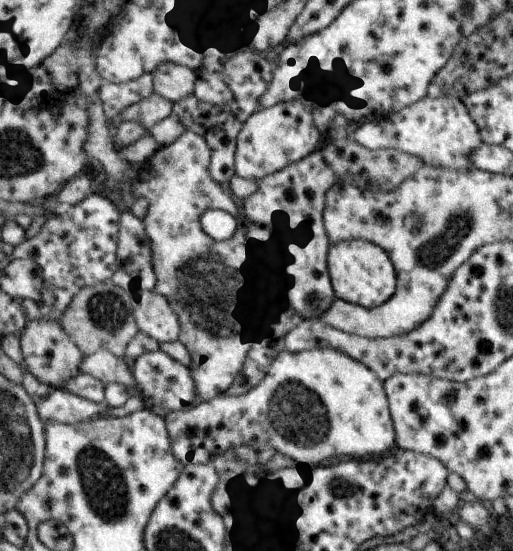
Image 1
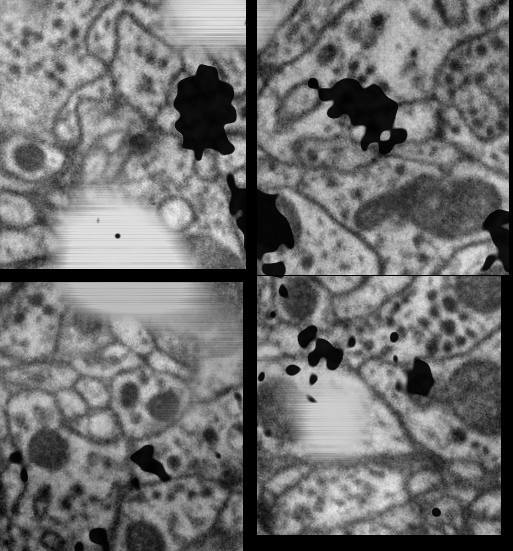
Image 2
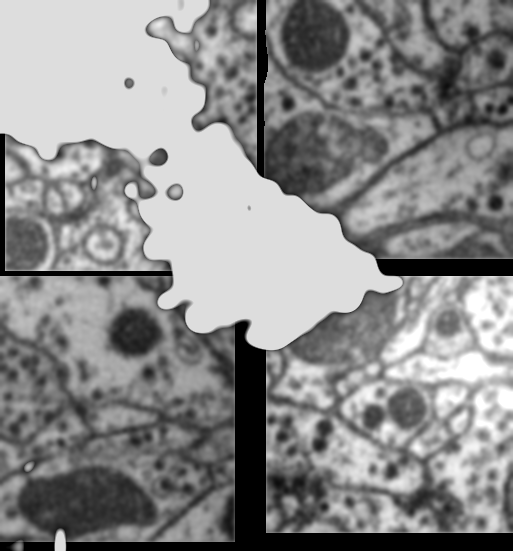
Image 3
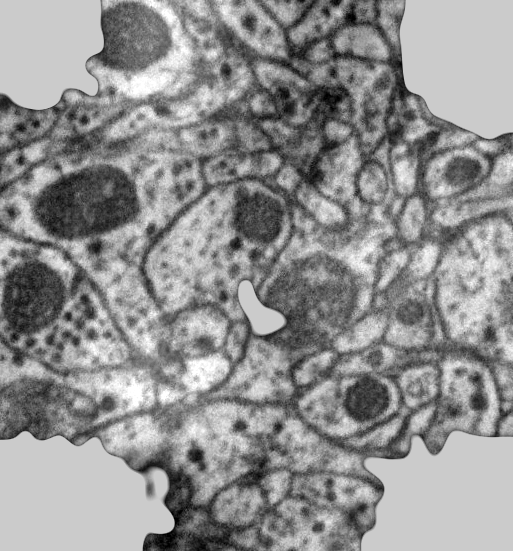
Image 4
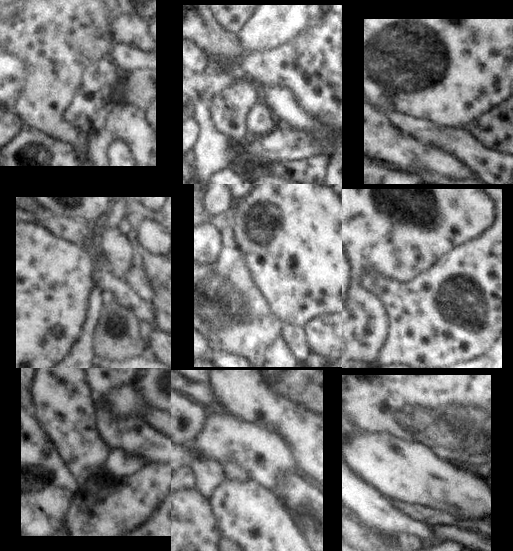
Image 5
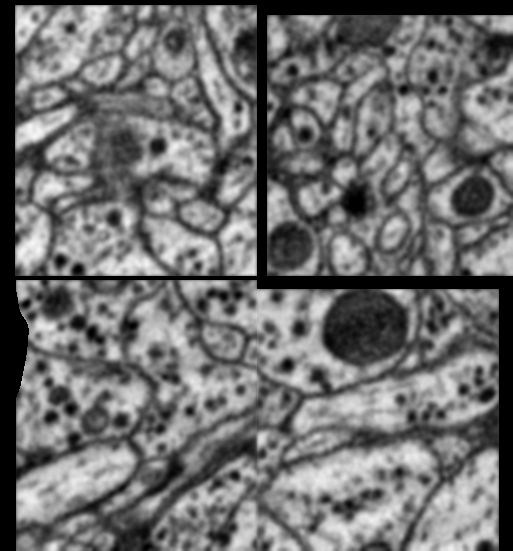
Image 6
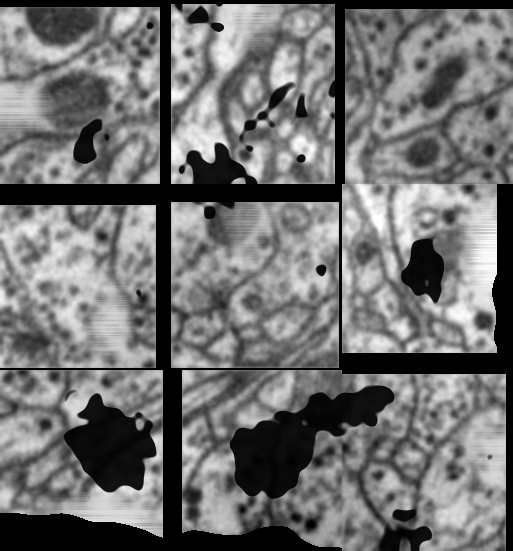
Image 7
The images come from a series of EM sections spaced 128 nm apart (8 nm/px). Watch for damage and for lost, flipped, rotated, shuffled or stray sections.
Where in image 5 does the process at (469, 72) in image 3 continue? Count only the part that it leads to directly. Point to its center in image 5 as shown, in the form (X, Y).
(332, 336)

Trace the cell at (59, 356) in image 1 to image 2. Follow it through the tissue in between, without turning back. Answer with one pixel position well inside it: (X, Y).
(29, 325)

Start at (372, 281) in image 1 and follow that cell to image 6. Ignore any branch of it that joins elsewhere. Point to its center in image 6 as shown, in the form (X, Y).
(483, 534)

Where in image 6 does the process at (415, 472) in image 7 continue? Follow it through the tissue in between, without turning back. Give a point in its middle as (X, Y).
(200, 215)

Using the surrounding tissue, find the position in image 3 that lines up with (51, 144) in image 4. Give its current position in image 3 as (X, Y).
(56, 441)

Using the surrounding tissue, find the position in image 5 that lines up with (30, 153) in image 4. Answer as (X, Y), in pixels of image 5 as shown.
(503, 171)

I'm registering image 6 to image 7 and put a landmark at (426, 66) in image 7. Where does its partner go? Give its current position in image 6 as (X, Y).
(479, 113)

